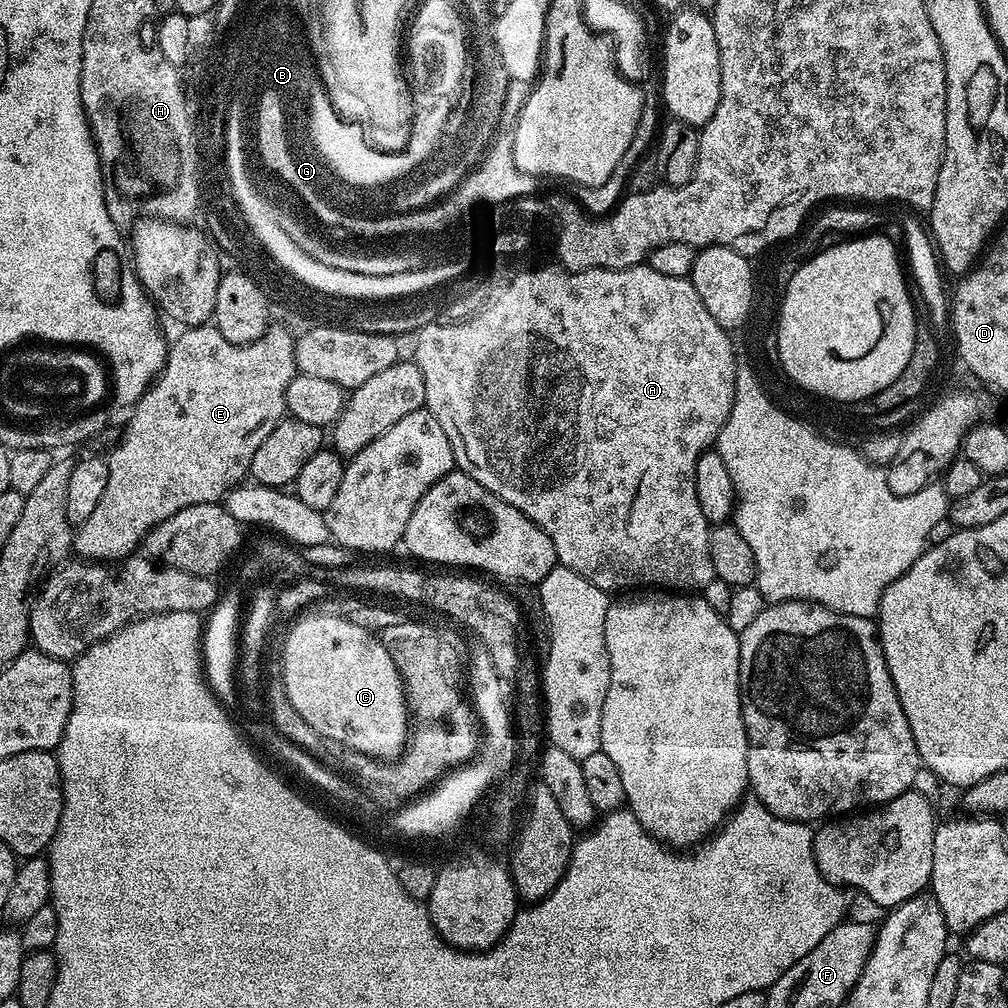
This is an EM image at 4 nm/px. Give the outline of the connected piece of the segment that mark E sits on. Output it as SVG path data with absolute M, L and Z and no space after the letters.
M211 323L188 326L181 332L184 333L176 341L174 339L171 341L168 356L164 360L164 369L152 381L152 387L145 392L144 397L131 409L132 417L129 418L128 425L124 428L124 437L117 442L116 449L112 453L107 453L108 477L106 478L106 490L102 490L102 498L98 498L98 506L94 506L90 518L86 518L75 529L72 546L75 555L80 555L77 557L83 558L85 561L123 561L143 545L144 538L149 530L162 522L166 522L166 518L178 514L178 510L186 510L186 506L215 504L223 501L228 493L249 475L248 467L254 458L254 453L258 451L258 446L262 446L262 442L266 442L270 430L274 430L274 426L278 426L280 421L285 419L284 395L286 394L286 386L290 386L292 379L298 374L296 370L296 341L293 333L287 327L269 327L268 331L262 334L262 338L258 338L253 344L226 342L226 338L222 338L222 334Z

